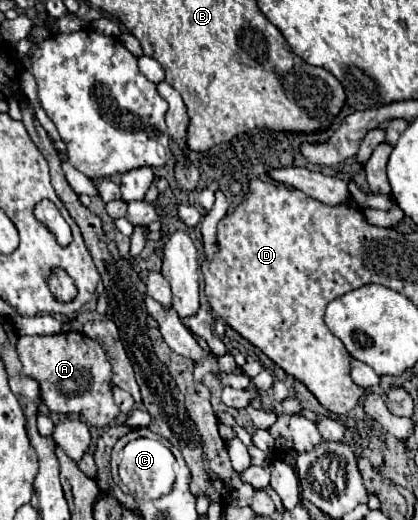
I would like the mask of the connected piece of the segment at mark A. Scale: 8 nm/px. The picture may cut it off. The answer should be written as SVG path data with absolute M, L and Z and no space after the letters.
M71 330L63 334L53 334L53 336L19 336L17 342L17 354L23 364L23 374L37 380L41 388L41 400L49 408L49 412L55 414L75 414L81 420L85 420L91 426L107 426L119 416L119 408L113 402L111 396L111 366L109 360L105 358L103 348L93 342L91 338Z

